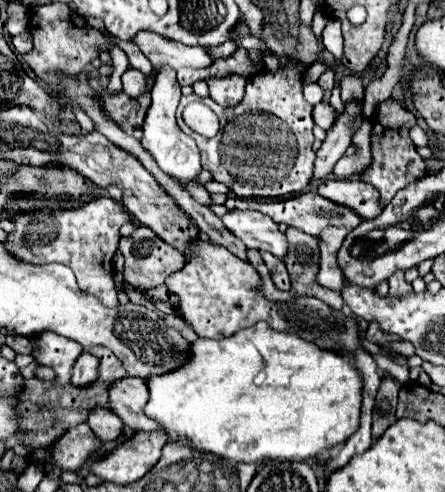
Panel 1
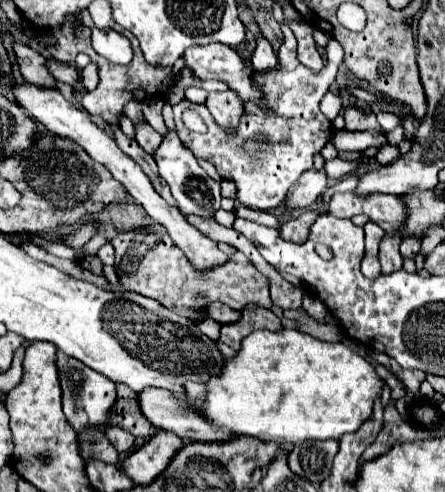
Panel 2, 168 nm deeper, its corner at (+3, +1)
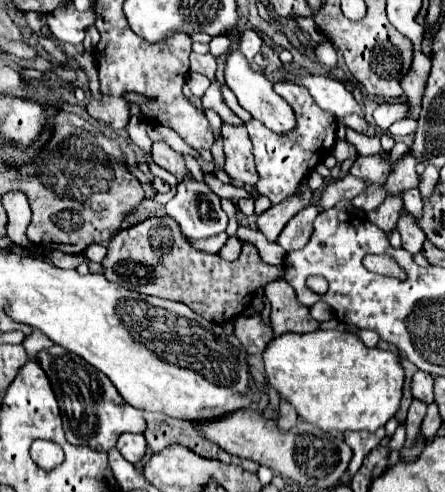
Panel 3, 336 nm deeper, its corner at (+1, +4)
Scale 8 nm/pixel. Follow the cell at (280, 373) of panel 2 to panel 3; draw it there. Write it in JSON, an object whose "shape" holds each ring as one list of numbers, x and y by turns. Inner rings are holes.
{"shape":[[339,330,283,334,269,342,263,358,269,384,297,408,297,414,305,422,325,432,375,432,399,410,405,384,399,354,381,348,367,348,357,334]]}

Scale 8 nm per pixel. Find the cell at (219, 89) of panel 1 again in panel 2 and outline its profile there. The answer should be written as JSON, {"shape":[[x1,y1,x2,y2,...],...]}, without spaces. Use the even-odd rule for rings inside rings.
{"shape":[[211,93,205,105,223,129,235,129,239,125,239,117,243,115,243,103,241,99,237,99,237,93]]}

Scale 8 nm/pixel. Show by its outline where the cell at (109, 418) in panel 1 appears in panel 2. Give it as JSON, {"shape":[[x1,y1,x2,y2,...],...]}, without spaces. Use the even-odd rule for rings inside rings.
{"shape":[[107,427,105,435,107,435,107,439,111,441,111,445,117,451,129,451,131,445,133,445,133,441,135,441,135,437,131,437,129,431,125,431,121,427]]}

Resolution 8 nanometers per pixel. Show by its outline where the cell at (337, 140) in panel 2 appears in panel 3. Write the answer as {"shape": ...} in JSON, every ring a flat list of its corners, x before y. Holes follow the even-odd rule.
{"shape":[[405,118,405,120,399,120,395,122,391,128,389,128,389,134,391,136,409,136,417,130,417,122,413,118]]}

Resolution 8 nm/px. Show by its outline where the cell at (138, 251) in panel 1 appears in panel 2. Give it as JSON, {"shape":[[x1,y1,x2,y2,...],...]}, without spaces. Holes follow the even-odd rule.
{"shape":[[133,229,127,233,119,233,117,237,111,239,111,245,115,247,115,271,121,279,121,285,129,291,161,301,167,309,183,317,195,317,195,319,203,317,197,309,203,309,213,301,221,301,237,311,245,309,249,303,267,309,271,309,273,305,269,297,267,277,263,277,253,267,253,263,239,251,231,255,225,265,199,273,191,267,191,263,187,263,185,253,173,243,173,239,165,229,157,231]]}

